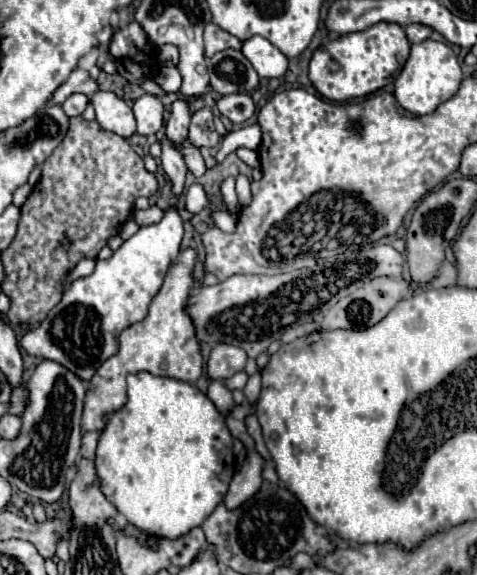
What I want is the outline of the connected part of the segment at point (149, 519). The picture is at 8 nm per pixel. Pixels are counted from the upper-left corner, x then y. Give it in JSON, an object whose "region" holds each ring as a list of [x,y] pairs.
{"region":[[[138,372],[138,374],[130,374],[128,376],[128,402],[114,414],[106,416],[106,428],[100,436],[98,448],[96,448],[96,470],[98,470],[98,478],[102,480],[102,492],[106,494],[106,498],[118,508],[118,512],[136,528],[144,530],[146,534],[152,536],[164,536],[164,538],[178,538],[184,536],[186,532],[190,532],[194,526],[200,526],[206,516],[212,514],[212,510],[224,500],[224,494],[228,490],[228,484],[232,480],[234,474],[234,456],[232,456],[232,436],[224,424],[224,416],[218,412],[218,408],[212,404],[212,400],[202,394],[196,386],[190,386],[188,382],[182,380],[174,380],[174,378],[162,378],[162,376],[154,376],[150,372]]]}

